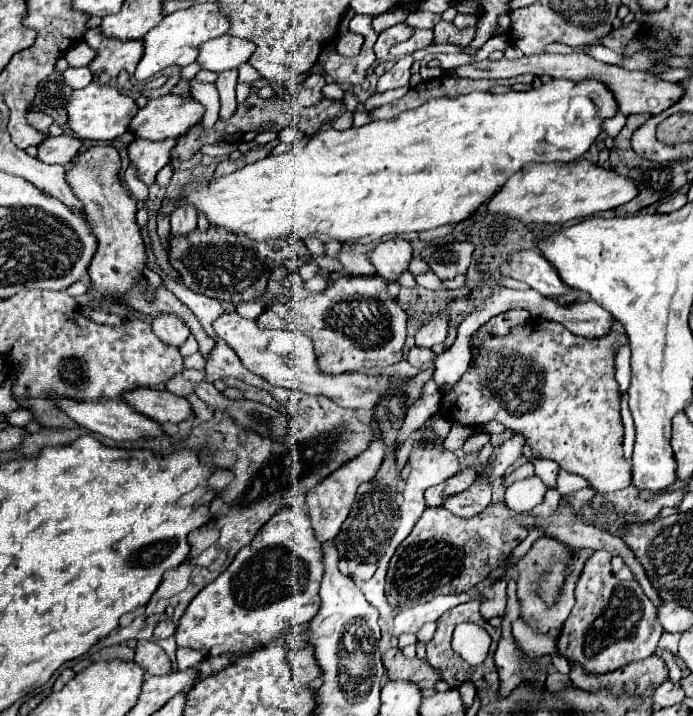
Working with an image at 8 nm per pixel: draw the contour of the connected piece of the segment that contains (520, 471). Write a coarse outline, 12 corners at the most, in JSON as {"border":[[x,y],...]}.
{"border":[[528,462],[504,479],[504,487],[518,479],[532,477],[534,466]]}

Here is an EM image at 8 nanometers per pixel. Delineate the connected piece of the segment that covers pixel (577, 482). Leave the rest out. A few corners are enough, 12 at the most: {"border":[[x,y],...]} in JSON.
{"border":[[558,471],[558,493],[568,495],[586,487],[588,481],[580,475]]}

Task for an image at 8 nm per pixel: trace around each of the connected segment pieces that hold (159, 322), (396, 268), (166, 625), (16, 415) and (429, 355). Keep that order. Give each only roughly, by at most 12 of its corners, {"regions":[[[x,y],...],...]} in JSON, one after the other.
{"regions":[[[176,315],[152,321],[160,341],[180,347],[190,329]],[[404,239],[376,245],[368,253],[376,273],[398,281],[412,247]],[[160,621],[154,629],[154,639],[172,637],[176,625],[172,621]],[[16,409],[6,415],[10,425],[24,427],[32,421],[32,413]],[[424,347],[408,351],[408,363],[422,367],[436,355]]]}

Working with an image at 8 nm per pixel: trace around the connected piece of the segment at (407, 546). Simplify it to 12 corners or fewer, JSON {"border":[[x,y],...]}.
{"border":[[504,501],[428,507],[390,561],[388,603],[470,591],[528,531]]}

